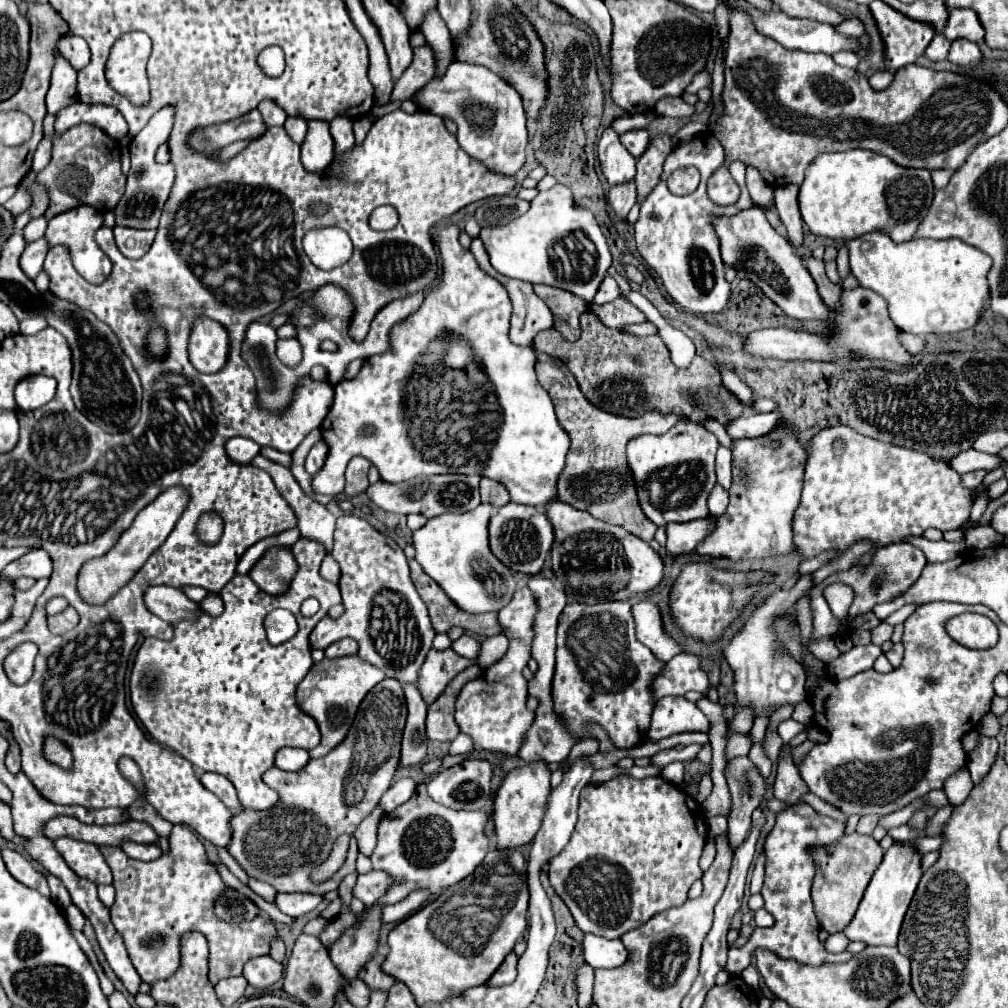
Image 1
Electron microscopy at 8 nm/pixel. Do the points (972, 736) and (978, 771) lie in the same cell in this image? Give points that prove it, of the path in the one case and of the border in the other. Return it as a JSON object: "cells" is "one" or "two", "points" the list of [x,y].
{"cells":"two","points":[[968,756],[971,753],[973,753],[973,751],[975,751],[975,749],[977,749],[977,747],[979,746],[980,734]]}

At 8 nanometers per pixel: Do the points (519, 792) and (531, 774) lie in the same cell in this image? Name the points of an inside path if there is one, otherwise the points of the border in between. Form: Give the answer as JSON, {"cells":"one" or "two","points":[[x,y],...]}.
{"cells":"one","points":[[528,785]]}

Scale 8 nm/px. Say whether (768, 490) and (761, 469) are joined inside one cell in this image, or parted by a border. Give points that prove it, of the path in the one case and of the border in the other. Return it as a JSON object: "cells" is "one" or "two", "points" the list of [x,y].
{"cells":"one","points":[[767,480]]}

